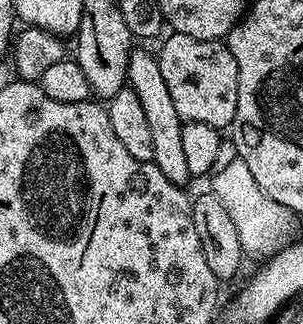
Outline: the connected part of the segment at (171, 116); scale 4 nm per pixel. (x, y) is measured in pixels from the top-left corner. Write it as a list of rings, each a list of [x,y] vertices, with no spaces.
[[[133,51],[132,57],[128,60],[128,82],[127,87],[138,94],[139,101],[142,102],[142,111],[146,113],[146,123],[150,126],[150,139],[154,146],[152,163],[166,174],[166,178],[181,186],[187,185],[190,180],[190,170],[186,167],[186,157],[182,147],[182,130],[185,121],[181,120],[178,110],[174,106],[174,101],[170,98],[170,90],[166,86],[166,81],[162,78],[162,66],[155,55],[148,52]]]

